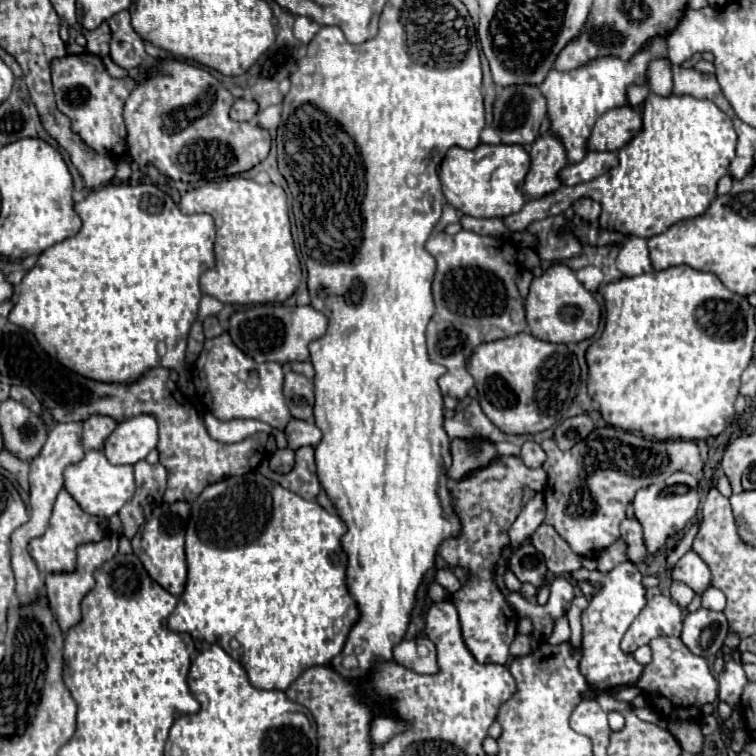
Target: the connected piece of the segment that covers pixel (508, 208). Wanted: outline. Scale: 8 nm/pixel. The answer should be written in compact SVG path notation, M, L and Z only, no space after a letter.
M478 144L474 150L452 146L440 166L440 182L446 202L462 214L474 218L506 218L526 204L522 194L524 178L530 170L530 156L520 144Z

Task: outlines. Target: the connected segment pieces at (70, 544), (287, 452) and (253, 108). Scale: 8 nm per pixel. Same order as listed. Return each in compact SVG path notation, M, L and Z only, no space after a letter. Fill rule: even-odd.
M60 490L56 504L54 504L54 510L52 510L48 530L40 538L30 540L28 552L32 554L32 558L36 560L36 564L42 572L72 572L76 566L76 548L80 544L86 544L86 542L102 540L106 532L108 532L106 518L86 514L66 490Z
M284 448L284 450L276 450L272 456L270 456L270 468L278 474L286 474L290 472L294 466L294 450L290 448Z
M240 98L240 100L236 100L234 104L232 104L232 110L230 110L230 118L232 120L252 120L254 116L256 116L256 112L258 112L258 104L254 102L254 100L244 100L244 98Z

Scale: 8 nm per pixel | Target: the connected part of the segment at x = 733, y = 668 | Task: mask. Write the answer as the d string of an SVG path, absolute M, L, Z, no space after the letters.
M734 660L726 662L722 674L718 676L718 684L720 684L718 698L728 702L730 706L736 706L740 702L740 694L742 694L744 686L748 684L746 674L742 670L742 664L734 662Z

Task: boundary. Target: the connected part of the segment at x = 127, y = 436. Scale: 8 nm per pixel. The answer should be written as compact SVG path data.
M140 414L116 426L104 442L104 454L112 464L136 464L148 456L158 442L154 416Z

